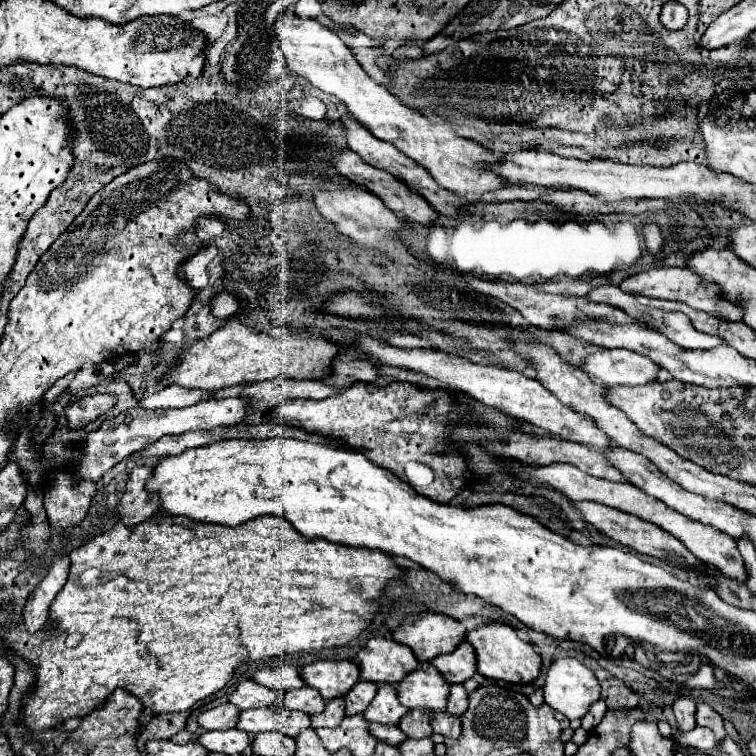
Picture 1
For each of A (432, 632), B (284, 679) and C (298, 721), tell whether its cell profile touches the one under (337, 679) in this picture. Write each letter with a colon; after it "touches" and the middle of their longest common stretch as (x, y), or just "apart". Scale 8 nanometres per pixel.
A: apart
B: touches (300, 676)
C: apart

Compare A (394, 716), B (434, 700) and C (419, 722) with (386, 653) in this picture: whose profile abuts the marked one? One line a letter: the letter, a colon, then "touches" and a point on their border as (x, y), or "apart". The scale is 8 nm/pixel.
A: touches (387, 683)
B: touches (407, 673)
C: apart

